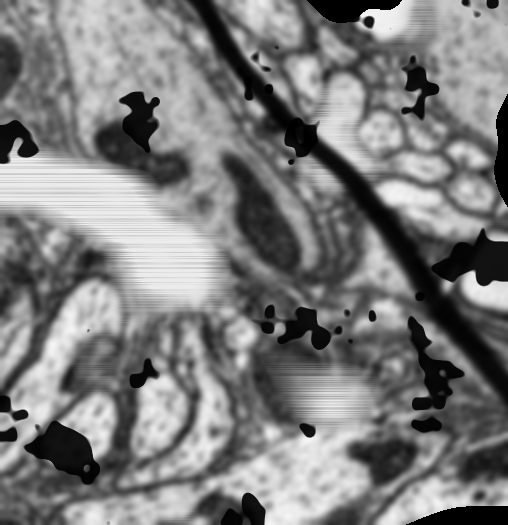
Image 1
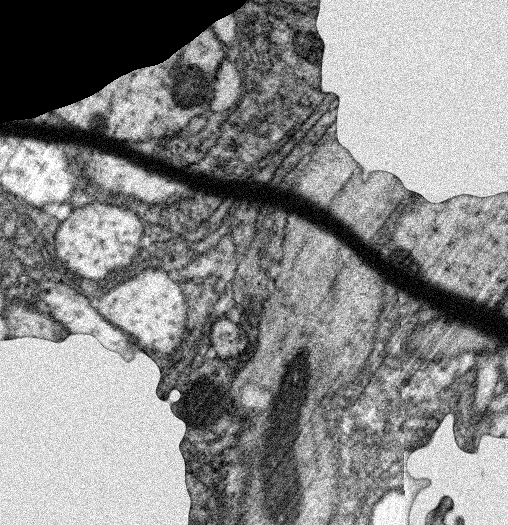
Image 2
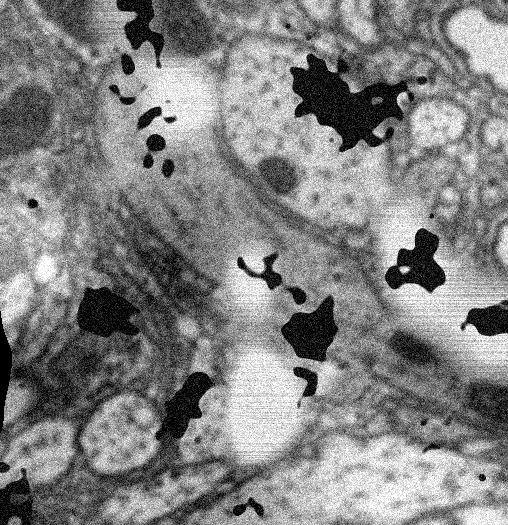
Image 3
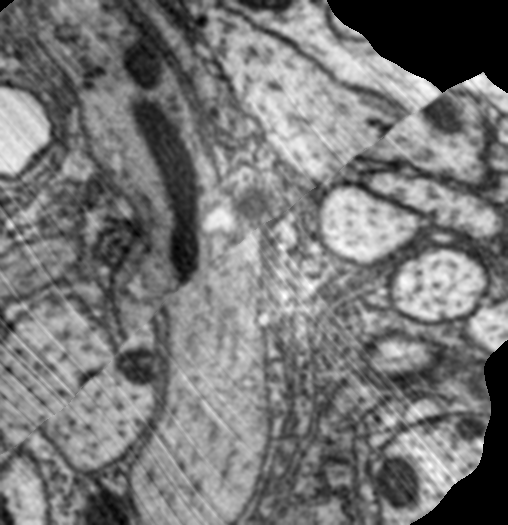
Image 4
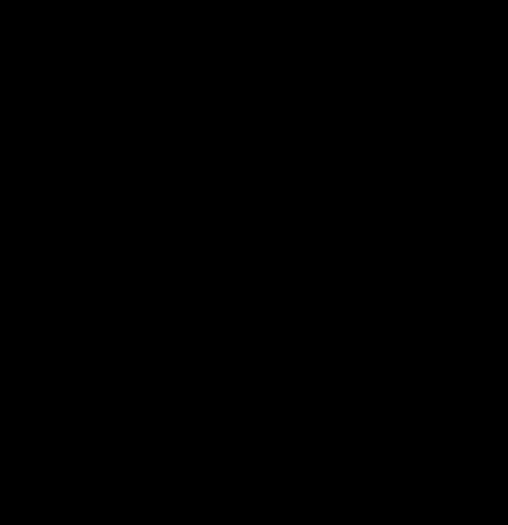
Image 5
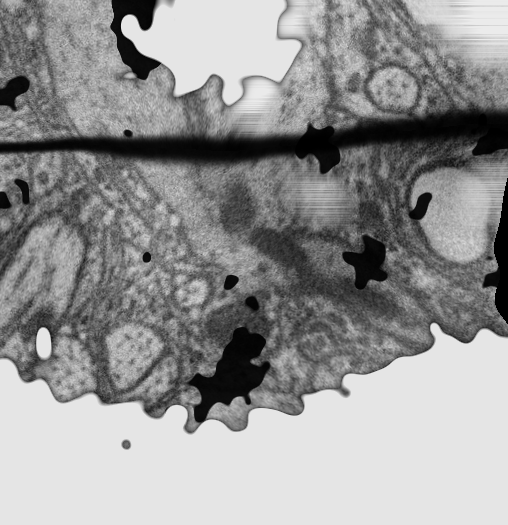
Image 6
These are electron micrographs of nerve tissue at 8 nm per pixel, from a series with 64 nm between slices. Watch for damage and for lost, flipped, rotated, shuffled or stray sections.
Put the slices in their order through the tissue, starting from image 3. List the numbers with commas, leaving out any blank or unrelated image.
3, 4, 2, 6, 1

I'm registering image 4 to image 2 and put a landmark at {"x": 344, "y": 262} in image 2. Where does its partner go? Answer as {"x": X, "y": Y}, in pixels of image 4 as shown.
{"x": 202, "y": 340}

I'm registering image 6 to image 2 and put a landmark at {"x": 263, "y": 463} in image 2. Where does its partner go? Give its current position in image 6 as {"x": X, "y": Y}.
{"x": 326, "y": 294}

